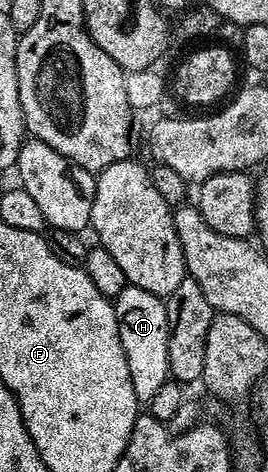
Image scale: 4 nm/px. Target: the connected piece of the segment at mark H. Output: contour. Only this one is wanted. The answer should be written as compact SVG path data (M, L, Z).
M127 286L125 290L113 301L116 322L120 330L120 342L124 346L124 358L128 362L128 378L132 378L132 390L136 390L136 398L140 402L149 402L152 394L164 386L164 382L171 379L168 366L168 314L163 297L153 296L148 290L140 290Z

